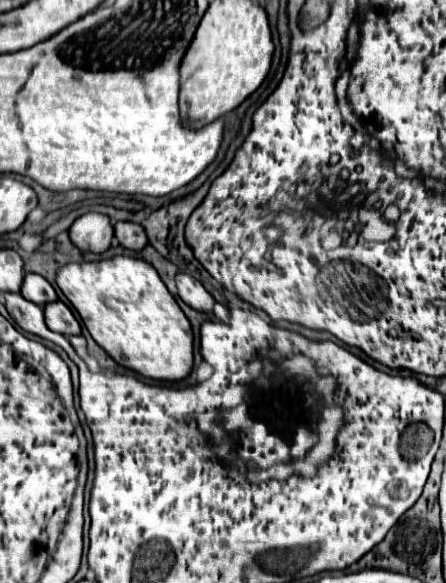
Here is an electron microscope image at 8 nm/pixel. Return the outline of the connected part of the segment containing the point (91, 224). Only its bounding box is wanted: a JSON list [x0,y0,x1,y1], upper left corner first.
[69,212,113,254]

